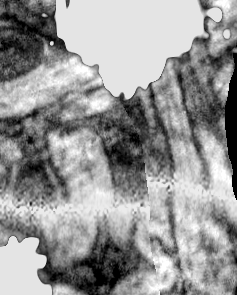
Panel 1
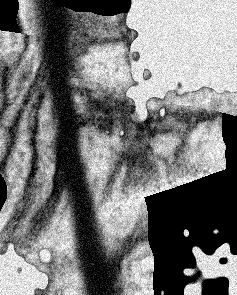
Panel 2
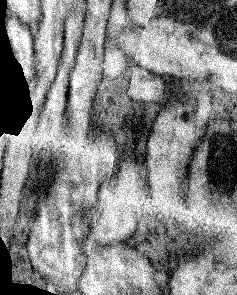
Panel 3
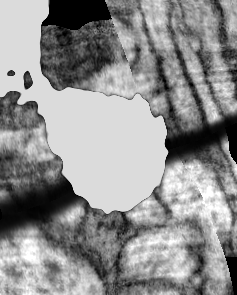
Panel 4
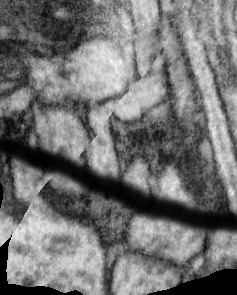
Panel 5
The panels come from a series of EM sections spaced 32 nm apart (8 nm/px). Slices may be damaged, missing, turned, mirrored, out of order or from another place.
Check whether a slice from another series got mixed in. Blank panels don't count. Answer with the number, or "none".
none

